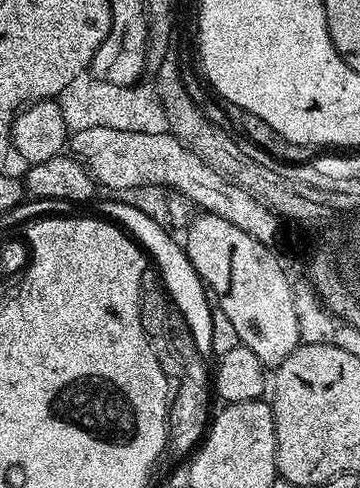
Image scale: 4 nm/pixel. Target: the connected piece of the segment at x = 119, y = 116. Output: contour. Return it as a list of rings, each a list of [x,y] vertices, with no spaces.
[[[84,72],[78,74],[60,92],[57,103],[62,110],[65,125],[73,132],[91,127],[107,127],[150,135],[168,133],[168,117],[158,97],[150,89],[144,91],[141,87],[139,84],[123,86],[116,81],[106,81]]]

